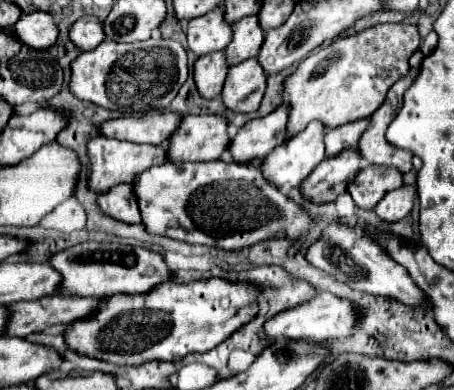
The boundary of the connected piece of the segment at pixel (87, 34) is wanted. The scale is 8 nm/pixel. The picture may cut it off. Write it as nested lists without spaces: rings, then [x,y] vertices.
[[[84,16],[80,20],[76,20],[70,26],[68,32],[70,40],[74,42],[74,46],[82,52],[88,52],[92,48],[96,48],[102,40],[104,40],[104,32],[102,32],[102,24],[96,16]]]

